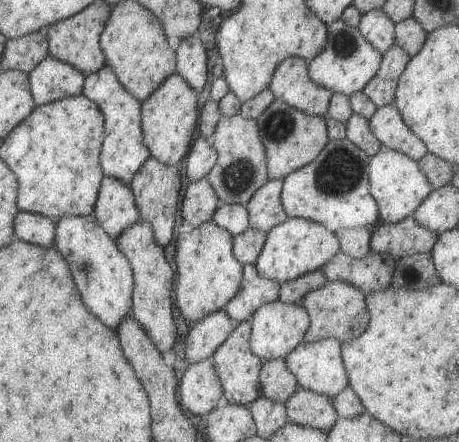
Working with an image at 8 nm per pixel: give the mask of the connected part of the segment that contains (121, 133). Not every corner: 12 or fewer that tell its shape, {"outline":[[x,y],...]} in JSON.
{"outline":[[109,63],[84,94],[106,117],[104,172],[131,185],[152,156],[144,102]]}

